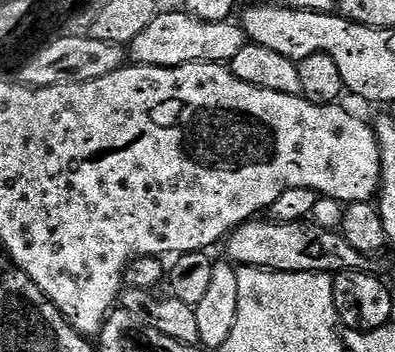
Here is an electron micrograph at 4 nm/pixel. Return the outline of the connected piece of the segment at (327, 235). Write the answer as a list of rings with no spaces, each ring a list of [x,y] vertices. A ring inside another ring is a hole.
[[[251,220],[230,231],[224,239],[225,257],[238,266],[255,266],[261,270],[308,272],[338,275],[345,270],[369,271],[371,259],[356,252],[337,229],[318,226],[313,220],[304,222],[272,222]]]

